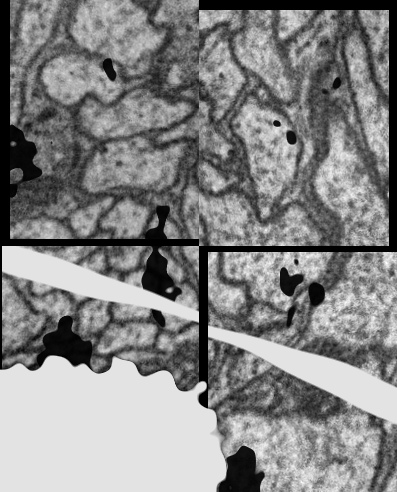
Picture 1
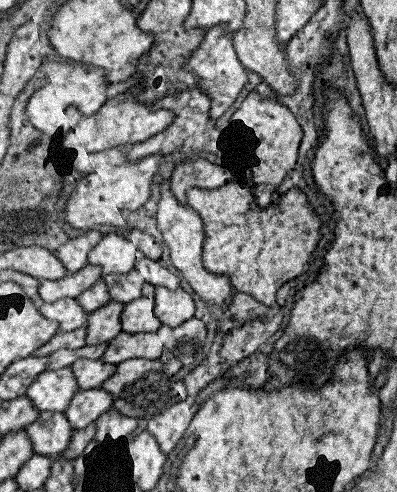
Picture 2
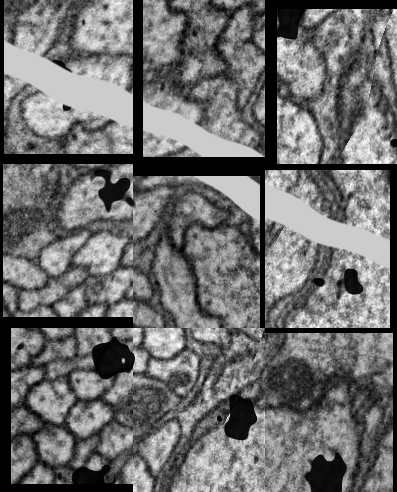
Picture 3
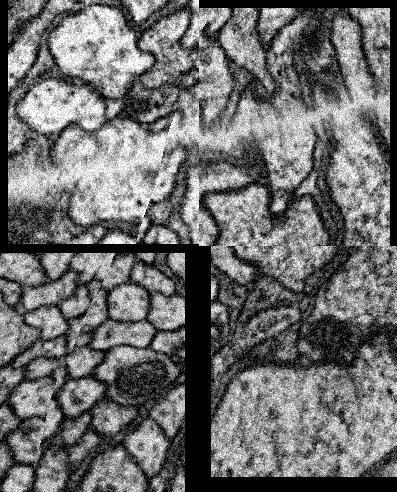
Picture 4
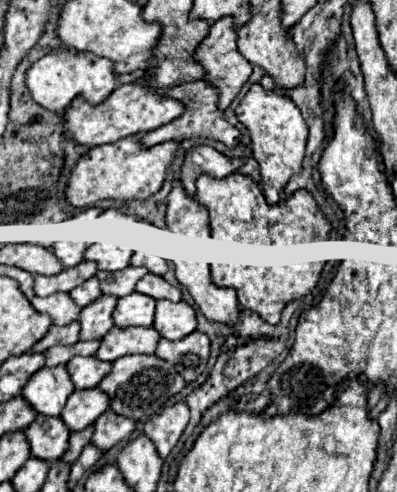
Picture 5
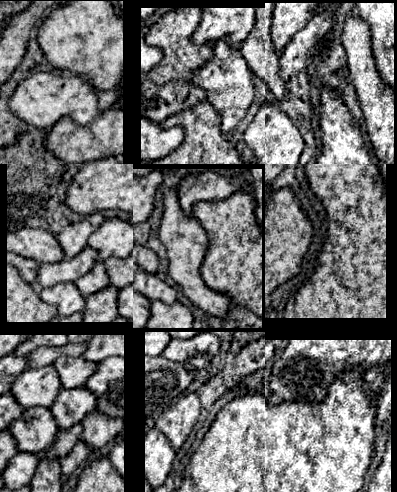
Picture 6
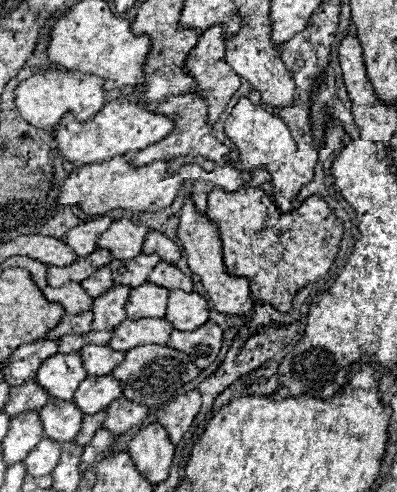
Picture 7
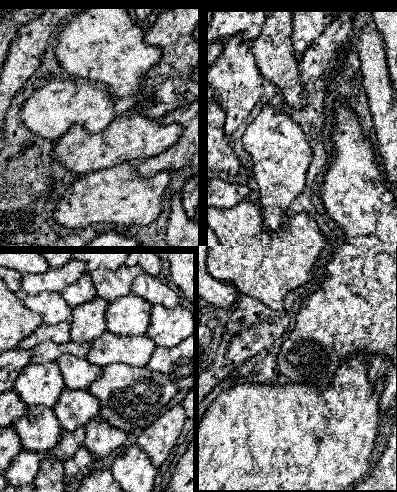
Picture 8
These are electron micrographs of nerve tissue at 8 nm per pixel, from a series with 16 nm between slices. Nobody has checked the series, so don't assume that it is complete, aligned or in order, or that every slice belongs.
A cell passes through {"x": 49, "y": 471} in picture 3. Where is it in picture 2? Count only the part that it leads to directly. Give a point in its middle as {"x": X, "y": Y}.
{"x": 33, "y": 476}

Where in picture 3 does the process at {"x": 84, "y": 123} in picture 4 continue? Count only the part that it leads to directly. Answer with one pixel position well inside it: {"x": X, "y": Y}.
{"x": 52, "y": 112}

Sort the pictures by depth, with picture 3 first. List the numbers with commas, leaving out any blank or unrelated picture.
3, 7, 5, 1, 2, 8, 6, 4

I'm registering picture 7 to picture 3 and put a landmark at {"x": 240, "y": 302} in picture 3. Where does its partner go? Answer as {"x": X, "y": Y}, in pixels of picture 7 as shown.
{"x": 268, "y": 261}

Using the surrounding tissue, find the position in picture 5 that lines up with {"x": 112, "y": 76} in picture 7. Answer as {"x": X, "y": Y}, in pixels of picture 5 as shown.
{"x": 124, "y": 59}

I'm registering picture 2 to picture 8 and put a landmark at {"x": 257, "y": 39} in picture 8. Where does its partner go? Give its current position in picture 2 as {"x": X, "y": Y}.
{"x": 237, "y": 32}

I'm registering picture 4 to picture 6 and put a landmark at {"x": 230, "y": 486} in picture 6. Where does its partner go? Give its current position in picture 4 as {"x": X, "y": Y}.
{"x": 242, "y": 457}

